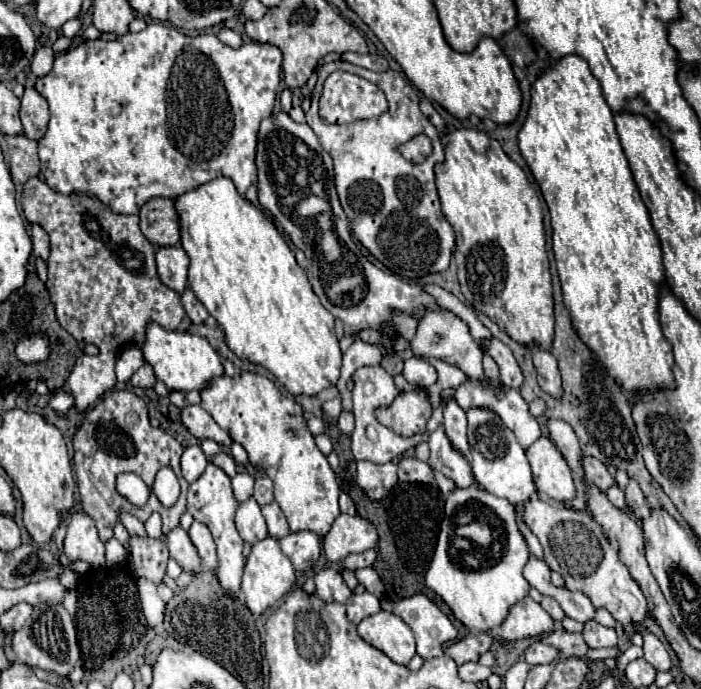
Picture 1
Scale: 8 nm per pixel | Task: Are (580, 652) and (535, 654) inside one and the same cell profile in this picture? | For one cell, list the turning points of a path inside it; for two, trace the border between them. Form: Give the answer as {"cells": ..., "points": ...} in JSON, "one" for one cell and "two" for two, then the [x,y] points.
{"cells":"two","points":[[540,639],[542,642],[545,642],[546,644],[549,644],[550,646],[556,648],[556,650],[559,652],[560,657]]}

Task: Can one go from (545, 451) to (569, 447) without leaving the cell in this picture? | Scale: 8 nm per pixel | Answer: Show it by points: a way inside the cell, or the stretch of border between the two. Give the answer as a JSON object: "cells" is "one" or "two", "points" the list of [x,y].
{"cells":"two","points":[[545,433],[550,437],[554,446],[562,453],[568,466],[572,469],[577,496],[575,500],[566,504]]}

